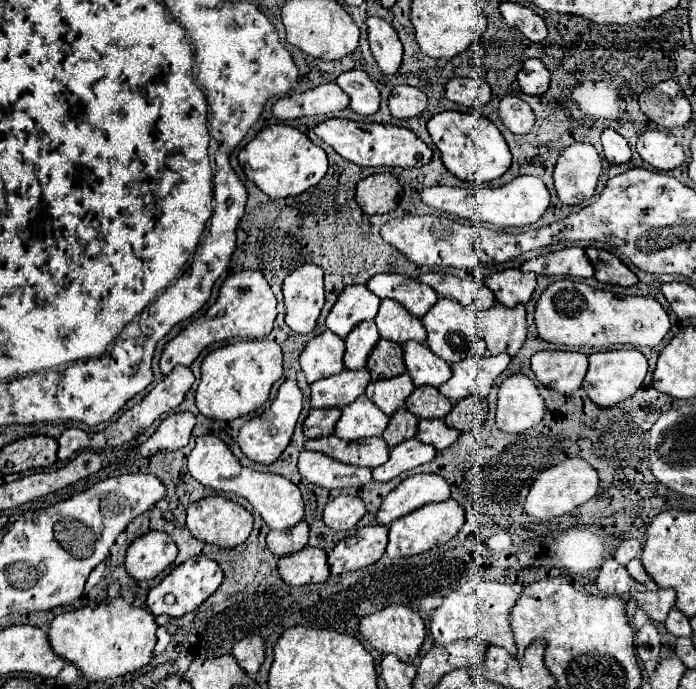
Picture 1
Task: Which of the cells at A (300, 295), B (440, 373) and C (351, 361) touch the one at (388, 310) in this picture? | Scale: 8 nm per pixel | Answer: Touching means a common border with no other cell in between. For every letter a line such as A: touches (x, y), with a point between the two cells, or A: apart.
A: apart
B: touches (414, 340)
C: touches (377, 328)

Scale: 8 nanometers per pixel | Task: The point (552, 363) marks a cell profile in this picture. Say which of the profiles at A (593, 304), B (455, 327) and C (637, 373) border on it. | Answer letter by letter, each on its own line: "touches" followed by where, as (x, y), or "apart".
A: touches (569, 349)
B: apart
C: touches (586, 371)

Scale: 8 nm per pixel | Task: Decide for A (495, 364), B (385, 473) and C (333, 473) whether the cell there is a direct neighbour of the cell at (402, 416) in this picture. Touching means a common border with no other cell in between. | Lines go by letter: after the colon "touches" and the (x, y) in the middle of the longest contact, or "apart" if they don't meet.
A: apart
B: touches (401, 442)
C: apart

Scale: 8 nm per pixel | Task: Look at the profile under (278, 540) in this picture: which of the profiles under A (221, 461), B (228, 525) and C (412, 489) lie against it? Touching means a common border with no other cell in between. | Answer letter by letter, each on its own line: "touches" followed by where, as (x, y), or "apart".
A: touches (285, 529)
B: apart
C: apart

